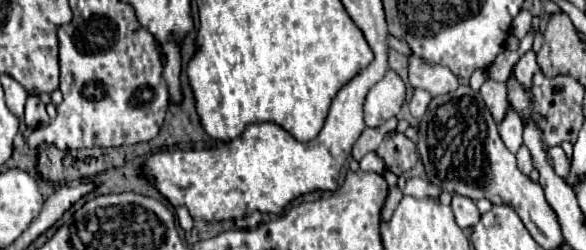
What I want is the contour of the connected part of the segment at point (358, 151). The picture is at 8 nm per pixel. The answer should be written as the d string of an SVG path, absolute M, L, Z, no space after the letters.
M391 118L391 120L387 120L385 124L381 124L379 128L365 128L363 134L359 136L359 140L357 140L355 146L353 146L353 158L355 158L355 160L361 160L367 152L379 148L379 144L383 142L383 136L385 136L387 132L393 132L395 126L397 126L397 120Z

